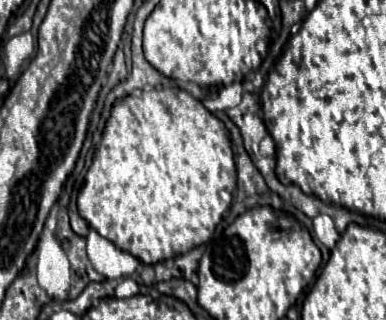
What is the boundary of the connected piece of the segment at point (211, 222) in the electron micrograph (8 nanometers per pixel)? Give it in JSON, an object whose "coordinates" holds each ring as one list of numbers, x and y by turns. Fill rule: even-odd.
{"coordinates":[[152,88,152,90,142,90,142,94,138,94,138,96,126,96,118,104,112,106,110,120,106,122,106,130,102,134,102,142,96,148,92,166,88,168,88,174,86,174,84,188,78,194,78,212,98,234,102,234,106,240,114,242,118,248,130,252,144,264,158,264,168,258,186,254,188,250,204,244,214,234,214,228,222,220,222,214,228,210,228,206,232,202,234,188,236,188,236,166,234,166,234,154,232,154,226,126,214,114,210,114,200,100,192,98,186,90,180,90,180,88,156,90,156,88]]}

